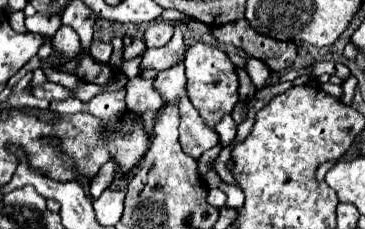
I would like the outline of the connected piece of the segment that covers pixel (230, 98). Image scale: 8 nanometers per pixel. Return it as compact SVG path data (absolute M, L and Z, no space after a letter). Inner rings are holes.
M197 42L187 48L184 59L185 75L187 78L186 91L193 106L199 110L201 118L209 128L215 130L215 126L223 120L223 116L231 114L233 106L239 102L239 76L235 70L235 64L229 60L225 52L221 52L215 46Z

